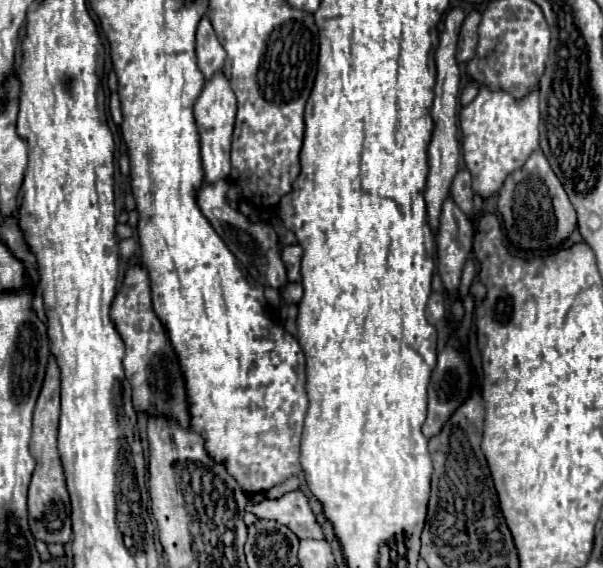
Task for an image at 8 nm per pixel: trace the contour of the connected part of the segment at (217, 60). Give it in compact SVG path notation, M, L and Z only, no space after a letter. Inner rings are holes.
M208 18L200 20L196 32L196 56L198 56L198 68L206 80L210 80L216 72L220 72L226 60L226 50L218 42Z

